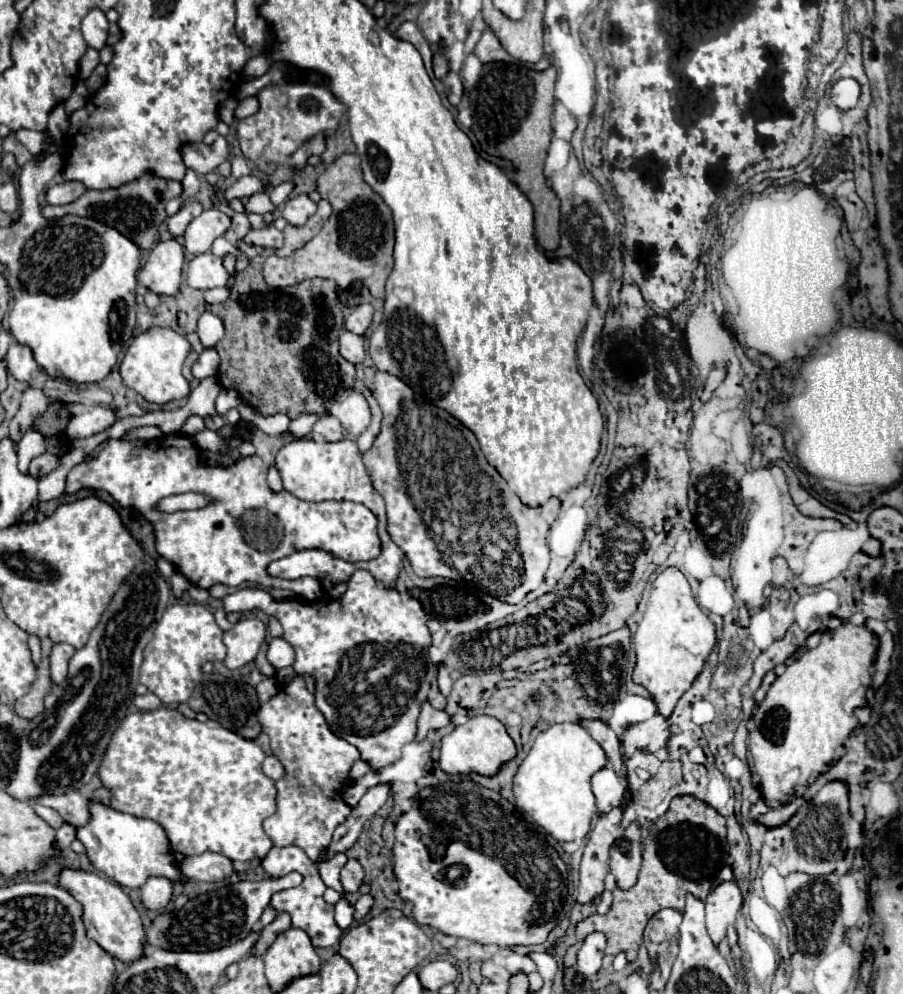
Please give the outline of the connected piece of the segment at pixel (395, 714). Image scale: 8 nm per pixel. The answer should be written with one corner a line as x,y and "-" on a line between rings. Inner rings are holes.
405,570
400,572
398,580
404,580
404,582
409,582
409,588
405,592
395,591
395,589
385,589
385,587
381,587
381,583
379,581
375,581
373,579
373,575
369,573
369,571
355,571
353,573
353,577
349,579
349,585
347,585
347,591
341,595
341,599
337,599
337,601
331,601
331,603
317,603
317,605
303,605
303,603
299,603
299,601
275,601
267,591
263,591
263,589
257,589
257,587
245,587
245,589
239,589
239,591
235,591
235,593
231,593
231,595
227,595
225,599
223,599
223,609
227,611
227,613
235,613
235,611
239,611
239,613
247,613
247,611
253,611
253,609
261,609
261,611
265,611
265,613
269,613
269,615
273,615
273,617
277,617
279,621
281,621
281,625
283,625
283,639
287,641
287,643
291,643
291,647
295,649
295,665
293,665
293,669
299,673
299,675
303,675
303,673
309,673
311,677
315,677
315,705
317,705
317,709
325,715
325,719
327,719
327,723
329,723
329,729
337,735
337,737
341,737
341,739
345,739
347,743
351,743
351,745
355,745
357,749
359,749
359,753
361,753
361,759
363,761
367,761
369,763
369,767
371,769
375,769
375,771
381,771
383,767
387,767
387,765
391,765
391,763
395,763
399,757
401,757
401,749
403,749
403,745
407,745
407,743
411,743
413,739
415,739
415,733
417,733
417,717
419,717
419,711
421,711
421,703
427,699
427,691
429,691
429,687
431,687
431,679
435,679
437,677
437,667
433,667
433,663
429,661
429,655
427,655
427,649
429,649
429,645
431,645
431,633
429,633
429,629
425,627
425,621
427,621
427,615
425,615
425,611
423,611
423,607
419,605
419,602
412,597
411,595
404,595
404,593
409,592
408,590
419,587
425,589
425,587
421,587
423,585
423,581
425,579
435,579
435,581
441,581
441,583
429,583
429,587
431,585
435,585
434,588
440,585
449,585
449,579
435,577
435,578
420,578
420,577
410,577

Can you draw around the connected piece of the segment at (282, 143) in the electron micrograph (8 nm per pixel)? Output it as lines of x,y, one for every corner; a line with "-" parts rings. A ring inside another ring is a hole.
307,83
269,85
257,93
257,99
259,111
239,121
237,139
243,155
269,175
275,171
277,163
285,163
289,155
295,153
295,149
299,149
319,131
327,137
333,135
345,113
345,105
337,101
327,87
315,87

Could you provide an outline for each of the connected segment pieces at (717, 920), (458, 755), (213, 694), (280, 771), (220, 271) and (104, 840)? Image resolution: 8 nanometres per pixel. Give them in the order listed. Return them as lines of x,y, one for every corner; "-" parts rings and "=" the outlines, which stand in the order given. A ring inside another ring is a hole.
735,881
721,883
705,899
707,931
709,931
715,945
719,945
725,939
727,927
735,923
735,917
741,909
741,903
743,903
743,897
741,897
741,891
=
489,715
471,717
467,723
457,725
451,733
441,739
441,759
439,765
449,775
467,775
467,773
481,773
481,775
495,775
499,767
515,757
515,745
507,735
501,721
=
211,673
211,675
203,675
201,683
195,687
191,699
189,699
189,707
195,713
205,713
209,719
221,723
223,727
231,729
233,733
241,735
243,739
255,739
261,733
261,725
257,719
257,711
259,711
259,699
257,699
257,691
253,685
247,683
239,683
235,679
227,679
223,675
=
267,757
265,759
265,763
263,763
263,773
267,775
267,777
271,777
273,781
277,781
277,779
281,779
281,775
285,775
285,767
281,765
281,761
277,759
277,757
=
201,253
189,261
187,267
187,283
191,289
211,289
227,283
227,271
223,267
223,259
213,253
=
89,801
89,813
91,813
89,823
75,827
75,831
77,839
87,849
91,865
97,871
105,873
123,887
141,887
147,881
147,877
153,875
167,877
171,881
183,879
183,875
175,865
175,861
183,859
183,855
171,851
165,831
155,821
115,811
113,807
103,805
99,801

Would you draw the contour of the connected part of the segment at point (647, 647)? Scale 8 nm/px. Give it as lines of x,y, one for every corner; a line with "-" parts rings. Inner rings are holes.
669,567
659,573
653,583
651,605
647,607
633,635
633,647
637,657
633,669
633,683
643,685
649,691
661,717
669,719
681,695
693,685
697,675
703,671
703,665
715,643
715,625
697,607
685,575
675,567

